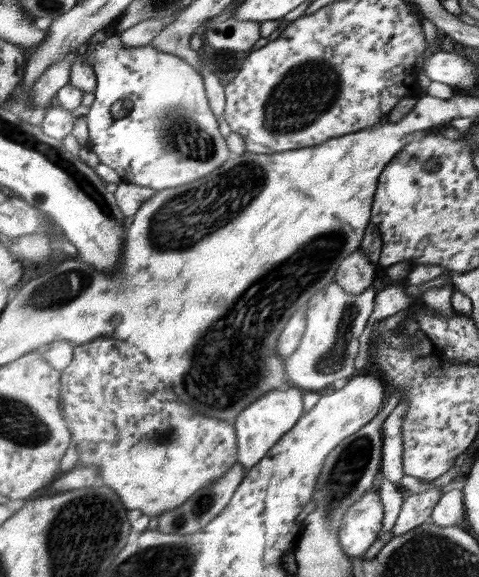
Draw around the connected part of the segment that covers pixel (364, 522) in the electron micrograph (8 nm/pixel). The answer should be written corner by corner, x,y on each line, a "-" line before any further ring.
367,490
359,501
349,506
349,510
343,516
343,525
339,528
339,543
347,556
357,557
363,555
381,531
384,517
384,507
377,491

